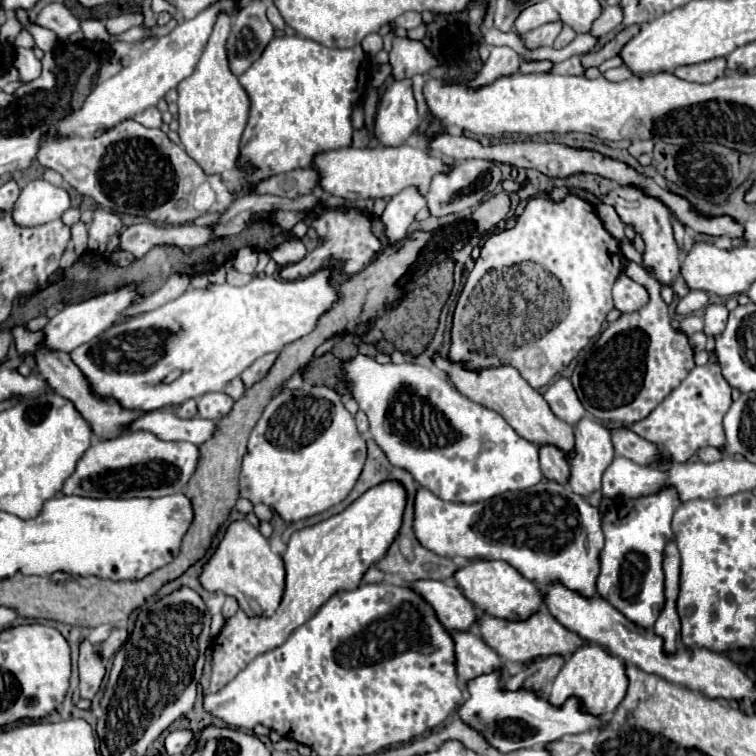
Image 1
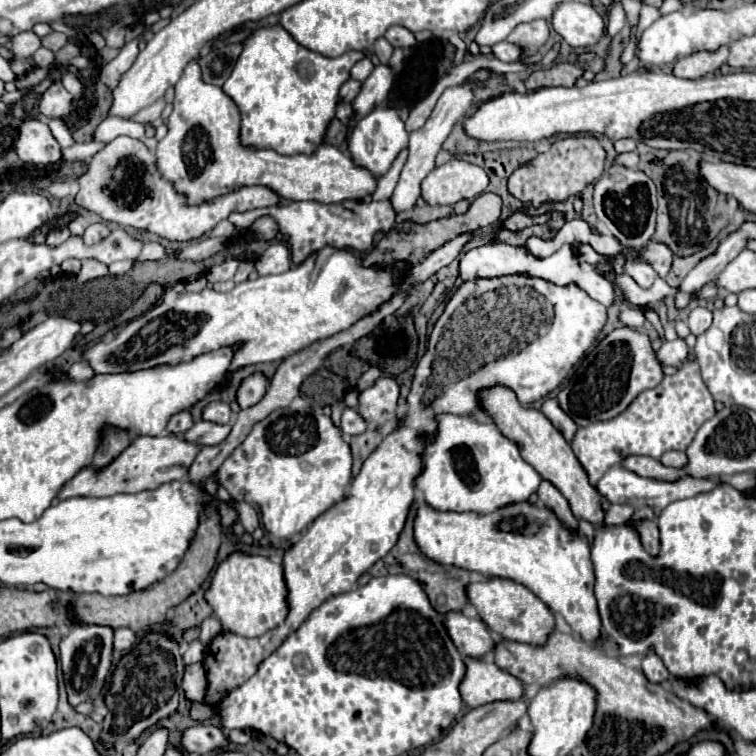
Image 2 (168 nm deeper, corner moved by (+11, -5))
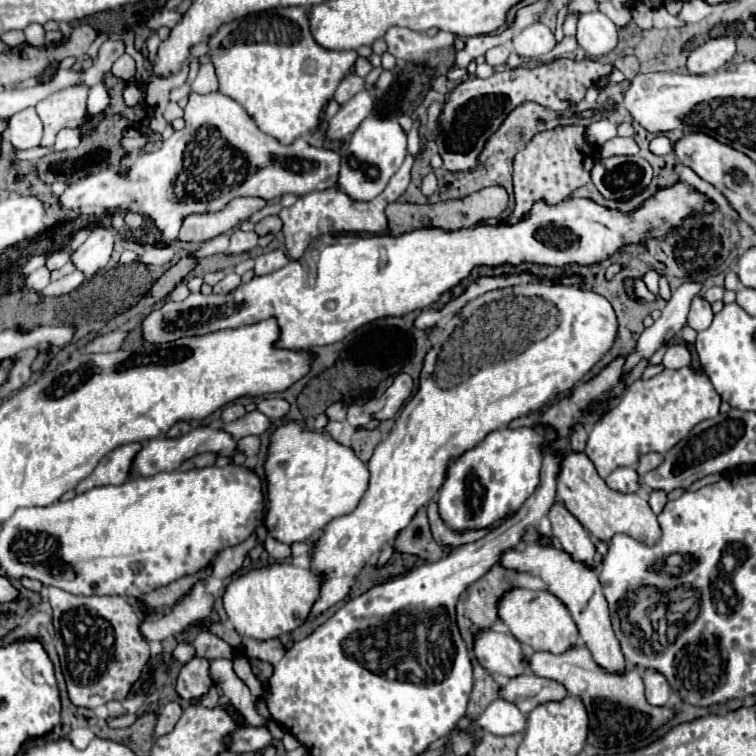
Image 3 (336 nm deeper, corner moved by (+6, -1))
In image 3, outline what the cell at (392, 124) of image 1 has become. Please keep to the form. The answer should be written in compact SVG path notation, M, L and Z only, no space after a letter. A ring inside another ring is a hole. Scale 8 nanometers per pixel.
M366 118L352 134L348 150L340 154L340 172L338 172L338 186L340 190L354 198L356 202L368 202L376 198L388 184L388 180L396 174L402 166L406 156L406 134L398 122L390 118Z

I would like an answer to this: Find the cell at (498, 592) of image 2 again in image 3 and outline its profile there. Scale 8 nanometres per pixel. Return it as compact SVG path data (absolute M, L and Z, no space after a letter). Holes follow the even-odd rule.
M516 588L506 592L506 596L498 604L500 620L512 630L512 634L526 646L536 652L552 652L562 654L576 646L578 628L570 616L570 610L550 592L534 592L526 588Z

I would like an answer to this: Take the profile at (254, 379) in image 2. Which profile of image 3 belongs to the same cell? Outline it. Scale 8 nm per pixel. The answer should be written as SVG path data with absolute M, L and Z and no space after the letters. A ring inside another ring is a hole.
M262 400L258 404L258 410L262 414L266 414L268 418L272 418L272 420L280 420L280 418L284 418L288 414L290 404L286 400Z

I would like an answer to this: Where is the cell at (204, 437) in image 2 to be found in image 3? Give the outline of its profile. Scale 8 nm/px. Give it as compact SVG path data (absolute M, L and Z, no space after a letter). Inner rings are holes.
M254 410L254 412L248 412L246 416L230 422L230 424L224 424L222 430L230 432L238 440L238 438L244 438L244 436L250 436L250 434L262 436L270 428L270 424L272 422L270 422L268 416L264 416L260 410Z

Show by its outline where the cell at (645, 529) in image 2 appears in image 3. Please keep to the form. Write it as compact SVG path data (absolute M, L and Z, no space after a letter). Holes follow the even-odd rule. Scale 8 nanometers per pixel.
M570 448L562 452L562 470L558 476L558 498L564 502L568 512L588 530L592 536L596 536L602 542L610 542L614 534L628 534L638 542L644 542L648 546L656 544L660 538L660 526L656 520L656 514L652 512L646 498L640 494L622 494L616 490L610 490L606 482L598 476L594 464L586 454L576 454Z

